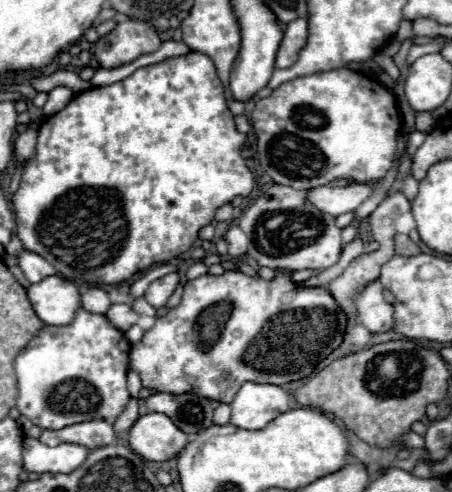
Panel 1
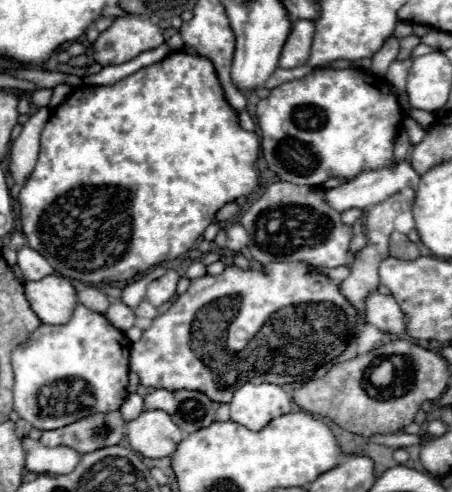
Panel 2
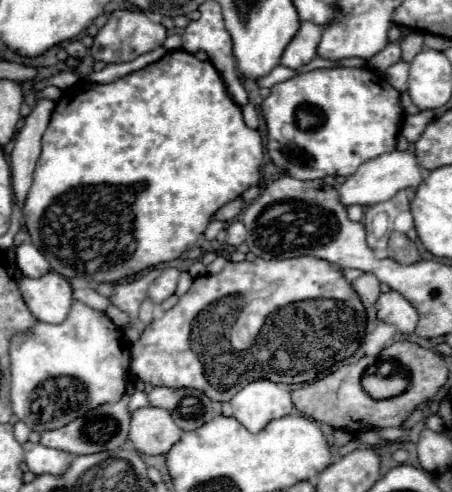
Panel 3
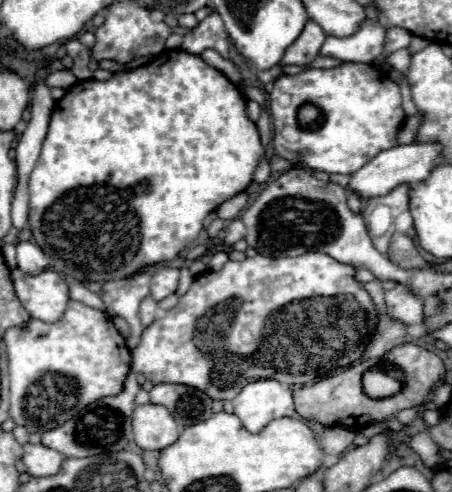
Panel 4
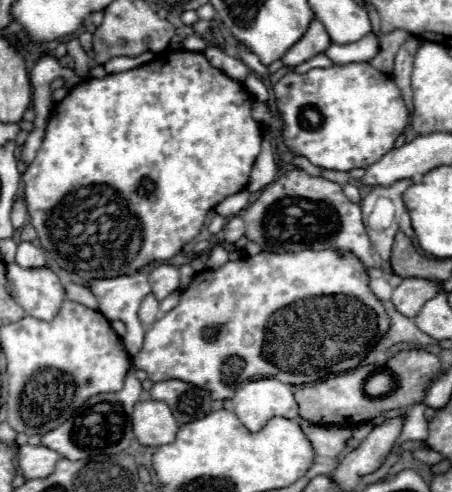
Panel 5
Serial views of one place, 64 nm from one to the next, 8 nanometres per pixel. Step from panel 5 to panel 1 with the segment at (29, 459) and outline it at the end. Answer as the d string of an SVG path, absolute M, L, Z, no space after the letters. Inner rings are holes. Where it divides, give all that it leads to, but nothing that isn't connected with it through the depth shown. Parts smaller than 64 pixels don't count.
M36 438L24 440L24 470L26 472L50 472L50 474L68 474L76 470L84 460L88 448L80 448L78 444L58 444L54 448L42 444Z

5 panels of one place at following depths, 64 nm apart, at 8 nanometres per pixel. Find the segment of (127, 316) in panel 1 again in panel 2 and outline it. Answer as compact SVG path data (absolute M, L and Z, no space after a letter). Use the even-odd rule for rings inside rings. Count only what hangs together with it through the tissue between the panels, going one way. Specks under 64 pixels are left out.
M112 302L110 308L106 310L106 316L108 316L108 320L112 320L112 324L116 324L116 328L120 328L122 332L126 332L130 326L134 326L134 320L136 320L134 312L132 312L128 306L120 304L120 302Z

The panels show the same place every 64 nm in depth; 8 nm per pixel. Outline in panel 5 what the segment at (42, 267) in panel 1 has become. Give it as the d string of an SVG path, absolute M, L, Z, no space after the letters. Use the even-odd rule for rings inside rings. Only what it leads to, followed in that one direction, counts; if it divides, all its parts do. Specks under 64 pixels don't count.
M20 242L16 262L22 268L40 268L46 264L46 252L34 242Z

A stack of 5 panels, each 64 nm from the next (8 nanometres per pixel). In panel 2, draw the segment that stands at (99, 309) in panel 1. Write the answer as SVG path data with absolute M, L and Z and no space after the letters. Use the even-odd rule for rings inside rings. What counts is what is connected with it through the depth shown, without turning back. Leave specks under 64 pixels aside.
M86 286L84 290L78 292L78 302L82 302L84 306L92 308L94 312L104 314L110 306L110 298L106 294L102 294L96 286Z

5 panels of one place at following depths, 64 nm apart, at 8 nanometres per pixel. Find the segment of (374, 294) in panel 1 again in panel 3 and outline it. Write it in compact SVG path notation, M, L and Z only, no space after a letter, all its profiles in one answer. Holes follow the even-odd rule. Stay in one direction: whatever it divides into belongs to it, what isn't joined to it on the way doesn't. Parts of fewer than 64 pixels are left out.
M396 290L380 294L378 302L378 318L386 324L396 324L400 332L408 334L418 324L418 310Z

